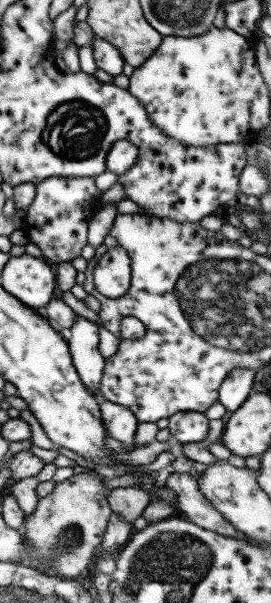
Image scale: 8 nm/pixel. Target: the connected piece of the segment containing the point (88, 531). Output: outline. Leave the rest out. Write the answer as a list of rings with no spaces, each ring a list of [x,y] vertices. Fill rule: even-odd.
[[[91,469],[57,482],[51,493],[37,500],[35,511],[24,517],[21,532],[25,538],[23,542],[29,546],[29,555],[17,563],[37,568],[45,575],[69,579],[79,575],[101,543],[109,521],[107,491]]]

